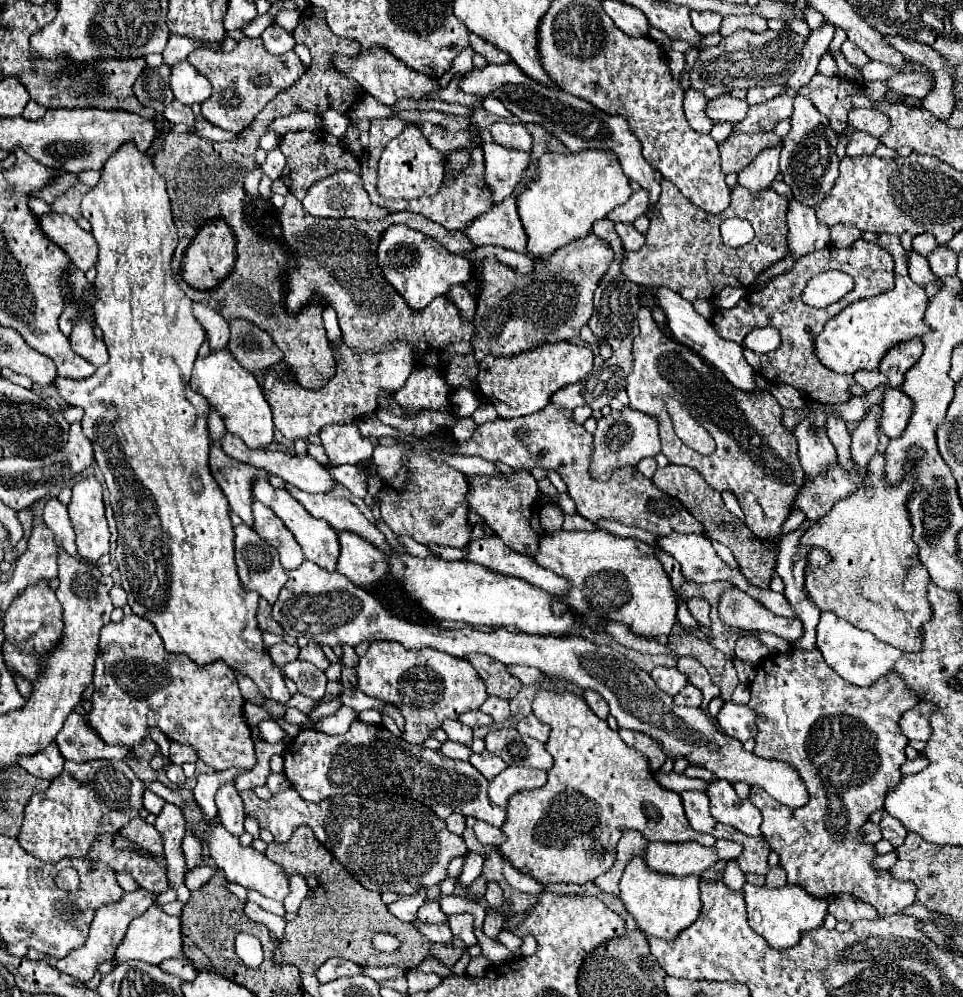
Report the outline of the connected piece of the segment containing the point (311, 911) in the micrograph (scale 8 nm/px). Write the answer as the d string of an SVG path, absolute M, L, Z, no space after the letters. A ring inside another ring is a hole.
M301 826L285 844L271 842L265 856L281 864L289 876L301 874L309 882L309 896L303 900L297 918L287 922L285 936L273 950L273 960L277 964L295 964L305 974L315 974L317 968L329 958L345 958L361 966L413 968L431 952L447 966L453 966L466 949L460 938L453 938L453 946L433 944L411 924L399 922L395 916L391 916L387 906L381 902L381 896L363 888L353 876L349 876L349 872L337 864L337 858L321 842L317 842L313 832L305 826ZM375 934L391 934L399 938L401 946L393 954L379 952L373 946Z

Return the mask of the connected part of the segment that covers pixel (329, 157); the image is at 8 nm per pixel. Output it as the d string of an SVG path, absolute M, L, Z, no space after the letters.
M289 132L281 138L279 150L285 154L287 164L283 168L283 182L289 188L289 192L297 198L303 200L309 186L329 178L341 170L347 172L359 172L359 162L353 160L353 156L349 156L349 151L339 142L339 138L335 138L333 134L329 136L321 136L319 132Z

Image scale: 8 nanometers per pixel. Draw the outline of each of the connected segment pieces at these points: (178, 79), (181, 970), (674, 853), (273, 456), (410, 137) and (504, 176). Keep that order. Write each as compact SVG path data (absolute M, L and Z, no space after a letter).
M181 60L171 66L169 86L175 98L185 106L201 104L211 94L209 80L201 72L197 72L197 68L193 68L187 60Z
M183 956L183 958L173 958L173 960L165 960L165 962L161 964L161 968L163 968L165 972L169 972L169 974L175 974L175 976L183 978L183 980L191 980L191 978L195 978L195 974L197 974L193 962L187 960L187 956Z
M723 838L709 848L697 842L649 842L645 862L649 864L649 868L663 874L689 876L705 872L719 860L735 860L741 854L741 850L741 844Z
M225 434L225 438L221 440L221 448L235 460L239 462L245 462L245 464L251 464L255 468L261 468L269 474L275 474L275 476L281 476L285 482L305 490L305 492L327 492L333 488L333 478L329 476L329 472L325 470L325 466L321 466L319 462L315 462L311 456L293 456L293 454L285 454L285 452L273 452L273 450L249 450L237 436L233 438L233 434Z
M417 124L405 126L401 136L389 142L383 150L379 160L379 192L385 198L421 198L421 196L435 196L441 186L441 172L443 172L445 156L435 150L423 136Z
M483 142L485 154L485 182L493 190L493 202L499 204L509 198L529 168L529 154L501 148L493 142Z

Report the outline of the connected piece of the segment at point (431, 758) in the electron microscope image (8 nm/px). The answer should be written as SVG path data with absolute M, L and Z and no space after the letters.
M355 720L351 728L341 736L327 736L315 730L303 730L297 734L297 738L287 746L285 754L285 778L291 782L291 788L297 790L297 794L307 802L321 802L325 798L337 796L337 794L399 794L409 796L425 806L429 806L441 820L445 820L453 812L461 812L463 816L473 816L477 820L483 820L493 826L505 824L505 810L493 804L487 796L487 780L469 764L469 762L457 762L449 760L447 756L441 756L437 750L429 750L425 746L409 744L399 736L393 736L383 726L369 726L361 720Z

